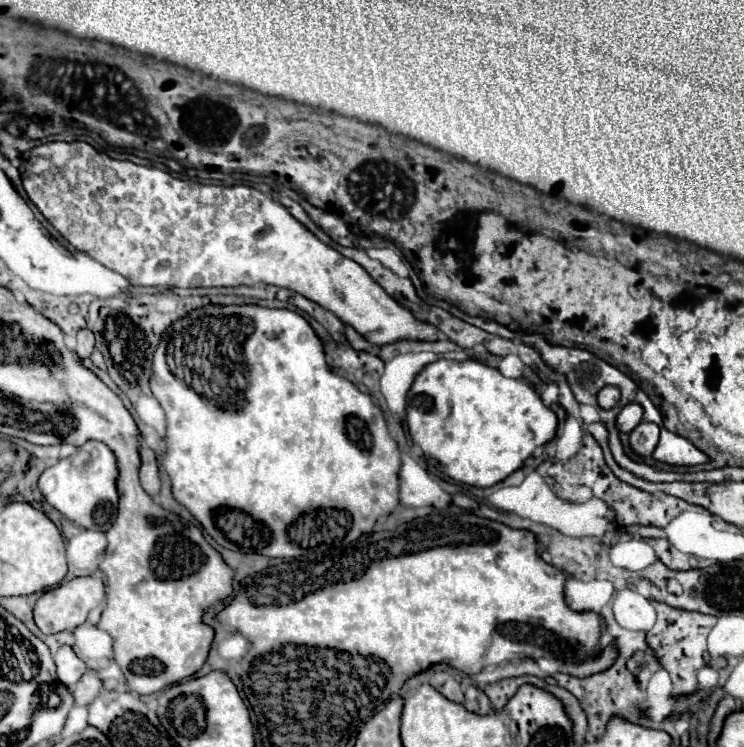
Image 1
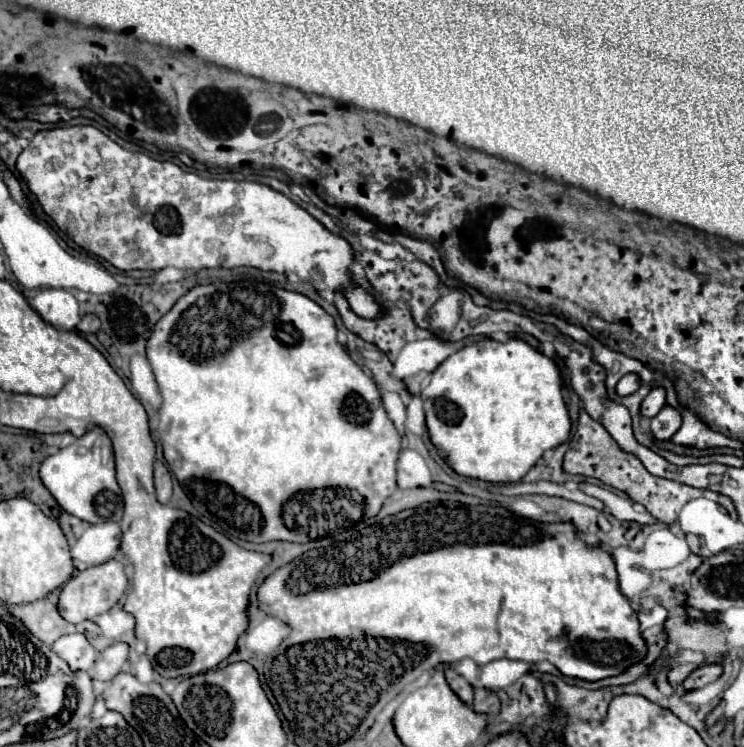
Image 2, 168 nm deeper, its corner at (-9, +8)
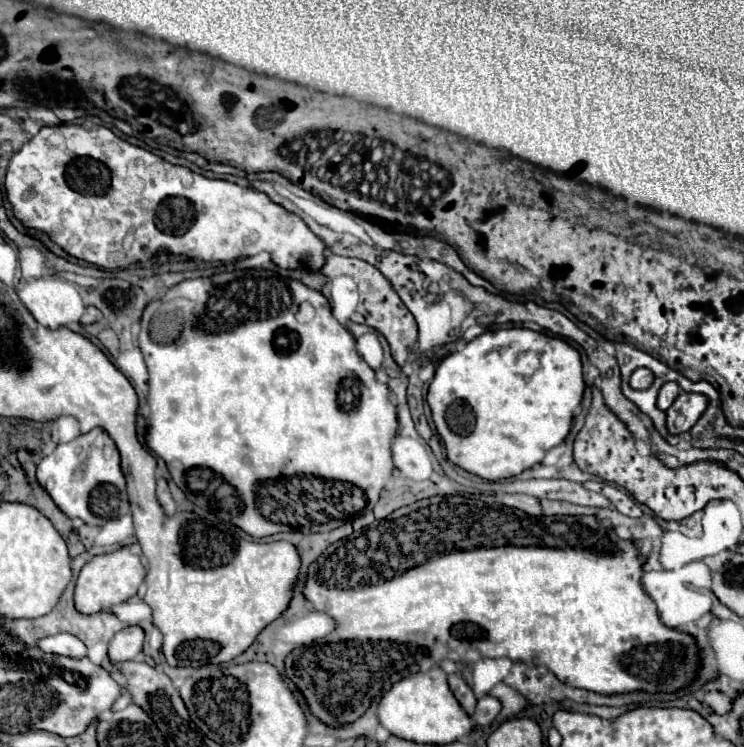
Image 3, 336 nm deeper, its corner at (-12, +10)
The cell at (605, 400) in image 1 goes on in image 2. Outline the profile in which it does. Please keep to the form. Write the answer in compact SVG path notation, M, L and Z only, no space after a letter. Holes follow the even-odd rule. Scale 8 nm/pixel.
M625 374L619 382L617 382L617 396L629 396L629 394L633 394L637 388L641 386L641 382L639 382L639 378L637 378L637 374Z

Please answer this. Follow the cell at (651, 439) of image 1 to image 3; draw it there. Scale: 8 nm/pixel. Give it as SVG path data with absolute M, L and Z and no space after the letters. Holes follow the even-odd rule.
M680 392L680 396L674 400L674 404L666 410L668 418L668 430L670 434L684 434L688 432L698 418L708 408L708 396L694 394L694 392Z

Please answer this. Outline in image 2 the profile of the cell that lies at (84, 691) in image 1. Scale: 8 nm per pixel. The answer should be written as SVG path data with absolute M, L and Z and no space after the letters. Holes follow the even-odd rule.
M121 642L103 650L99 654L99 658L95 660L93 678L105 682L105 680L111 680L113 676L117 676L117 672L121 672L121 668L125 668L125 664L127 664L127 652L129 652L129 646L121 644ZM119 658L123 658L123 662Z

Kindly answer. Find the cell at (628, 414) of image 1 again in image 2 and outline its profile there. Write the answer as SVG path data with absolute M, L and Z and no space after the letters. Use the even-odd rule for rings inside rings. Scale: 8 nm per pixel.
M653 388L641 404L641 416L643 418L653 418L663 406L665 406L665 390L663 388Z

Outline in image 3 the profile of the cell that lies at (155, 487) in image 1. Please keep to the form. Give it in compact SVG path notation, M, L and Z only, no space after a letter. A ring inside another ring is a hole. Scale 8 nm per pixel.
M160 478L160 480L158 480L156 494L158 494L158 502L160 502L160 506L164 508L166 516L174 516L174 514L176 514L176 502L172 500L170 490L168 490L168 484L166 484L166 480L164 480L164 478Z

